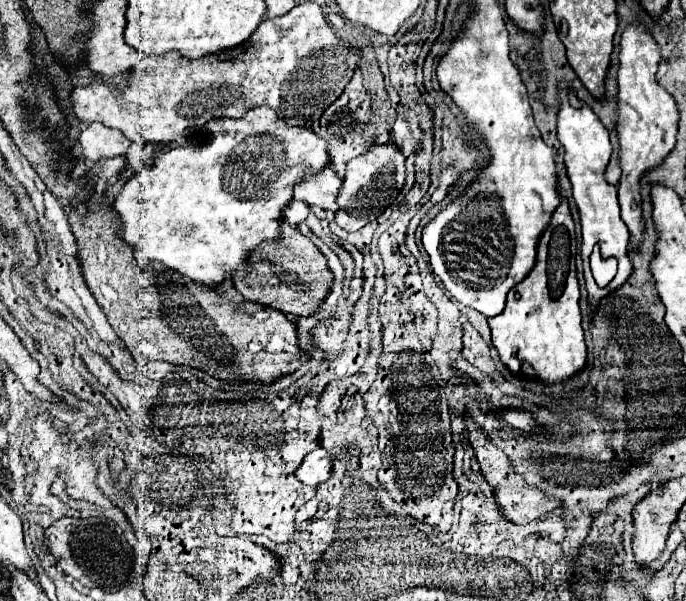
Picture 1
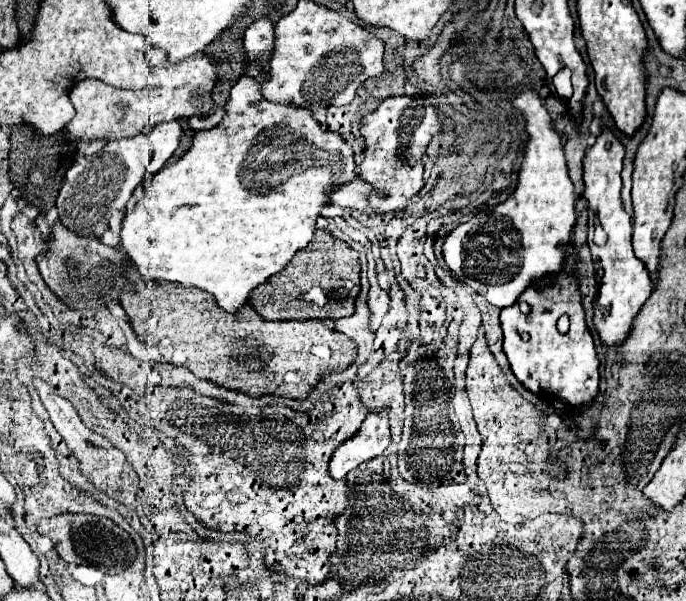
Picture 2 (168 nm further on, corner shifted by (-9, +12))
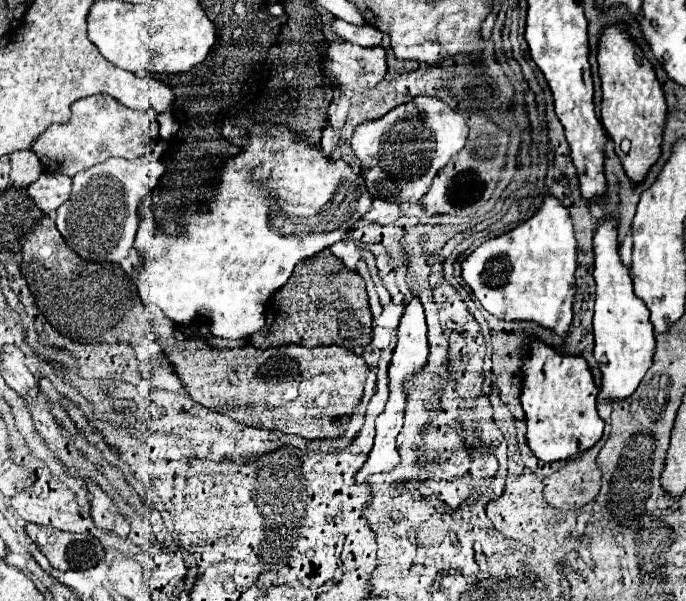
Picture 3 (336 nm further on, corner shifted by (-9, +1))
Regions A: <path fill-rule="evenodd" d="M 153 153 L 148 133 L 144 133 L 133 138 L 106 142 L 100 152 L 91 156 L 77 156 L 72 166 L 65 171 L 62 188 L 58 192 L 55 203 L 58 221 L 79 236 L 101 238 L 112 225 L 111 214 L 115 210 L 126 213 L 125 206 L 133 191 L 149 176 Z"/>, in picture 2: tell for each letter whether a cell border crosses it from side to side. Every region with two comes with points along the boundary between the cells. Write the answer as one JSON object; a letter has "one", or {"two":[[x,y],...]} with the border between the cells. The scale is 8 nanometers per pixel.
{"A":"one"}

